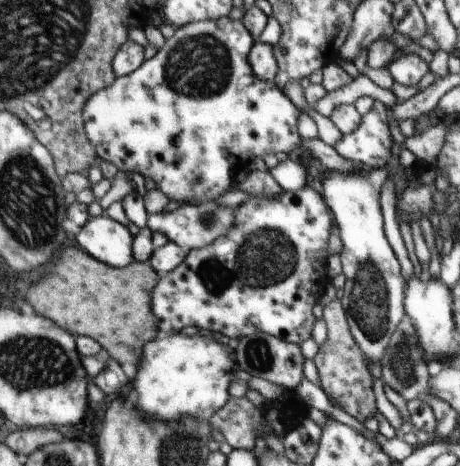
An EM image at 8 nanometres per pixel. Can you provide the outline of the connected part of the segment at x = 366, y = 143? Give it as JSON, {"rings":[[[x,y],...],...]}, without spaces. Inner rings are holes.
{"rings":[[[374,100],[370,111],[362,116],[358,129],[343,134],[333,148],[343,158],[365,168],[380,169],[392,156],[393,144],[386,107],[381,101]]]}

